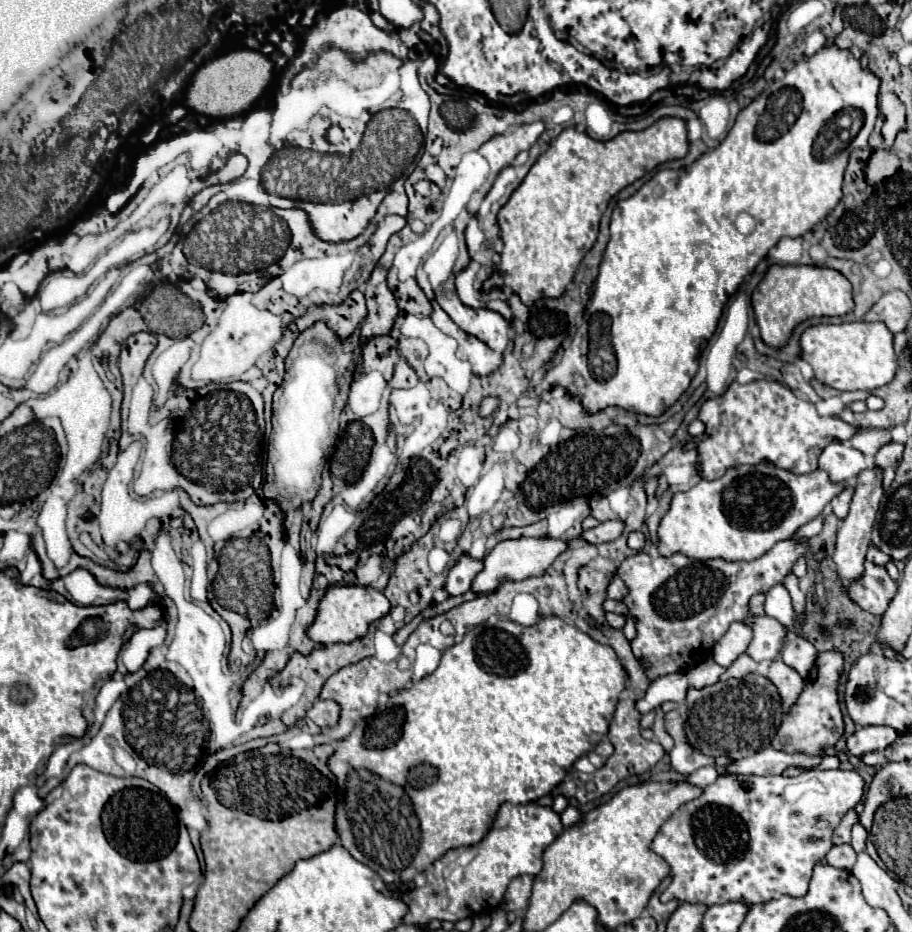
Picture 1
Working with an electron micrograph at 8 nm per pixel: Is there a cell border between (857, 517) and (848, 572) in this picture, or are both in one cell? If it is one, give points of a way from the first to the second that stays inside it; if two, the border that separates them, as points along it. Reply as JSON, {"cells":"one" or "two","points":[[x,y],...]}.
{"cells":"one","points":[[849,543]]}

